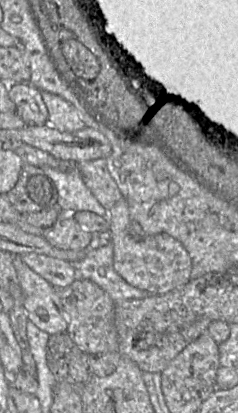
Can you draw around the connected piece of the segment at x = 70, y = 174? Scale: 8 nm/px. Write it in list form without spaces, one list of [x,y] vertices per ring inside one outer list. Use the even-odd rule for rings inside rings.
[[[47,166],[39,167],[50,176],[58,192],[58,206],[63,213],[90,211],[107,217],[106,210],[93,196],[78,175],[78,167],[56,169]]]

